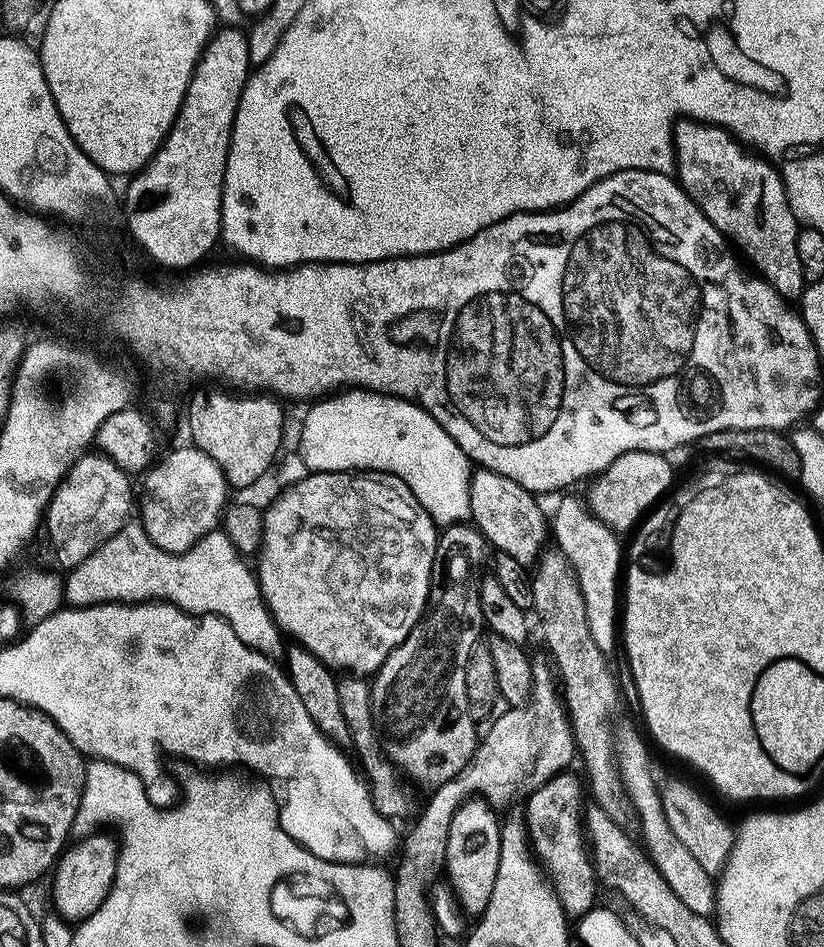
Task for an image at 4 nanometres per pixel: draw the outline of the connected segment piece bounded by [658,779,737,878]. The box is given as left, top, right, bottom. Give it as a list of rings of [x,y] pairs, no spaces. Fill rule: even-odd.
[[[684,780],[659,781],[658,804],[662,809],[662,820],[670,824],[670,830],[698,858],[702,870],[706,870],[716,878],[727,869],[731,859],[732,850],[736,845],[737,833],[728,825],[728,820],[695,788]]]

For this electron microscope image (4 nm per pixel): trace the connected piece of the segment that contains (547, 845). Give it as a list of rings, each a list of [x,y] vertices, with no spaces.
[[[565,771],[535,789],[529,795],[531,798],[524,820],[531,843],[538,848],[535,846],[537,855],[540,854],[548,866],[546,872],[561,905],[569,917],[578,920],[587,917],[597,907],[600,881],[588,847],[584,818],[582,822],[580,814],[582,784],[578,777],[572,775],[571,771]]]

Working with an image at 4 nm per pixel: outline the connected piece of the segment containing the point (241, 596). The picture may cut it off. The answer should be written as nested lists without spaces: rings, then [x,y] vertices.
[[[130,522],[119,534],[110,539],[82,564],[73,569],[65,581],[65,601],[75,608],[90,608],[98,604],[109,603],[147,603],[165,602],[175,604],[184,612],[193,614],[217,614],[226,619],[238,638],[246,645],[263,652],[274,652],[282,639],[276,621],[270,615],[264,599],[260,582],[255,571],[246,564],[243,555],[216,556],[216,548],[224,548],[224,544],[232,544],[231,538],[224,530],[211,532],[190,551],[172,554],[162,550],[145,532],[141,523]]]

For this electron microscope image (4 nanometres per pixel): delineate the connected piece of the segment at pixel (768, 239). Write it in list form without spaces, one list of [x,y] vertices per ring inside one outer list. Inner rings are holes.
[[[686,119],[675,125],[674,151],[678,183],[687,192],[688,197],[699,206],[702,214],[710,218],[712,225],[728,237],[742,256],[744,251],[743,259],[757,268],[753,269],[772,285],[779,296],[783,296],[789,302],[799,301],[806,287],[802,262],[798,259],[798,238],[802,225],[788,201],[788,191],[780,169],[767,159],[761,158],[755,151],[749,150],[724,129],[705,126]]]

